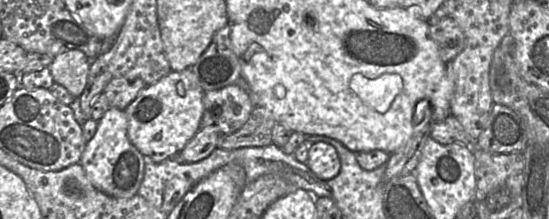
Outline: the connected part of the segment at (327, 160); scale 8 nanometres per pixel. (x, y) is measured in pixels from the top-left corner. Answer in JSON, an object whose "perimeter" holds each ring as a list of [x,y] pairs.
{"perimeter":[[[318,141],[308,149],[308,167],[323,180],[329,180],[338,175],[341,161],[336,148],[327,142]]]}

